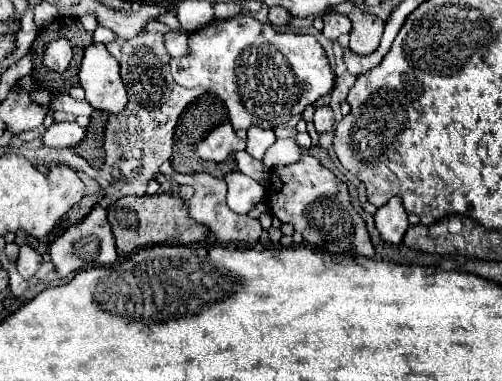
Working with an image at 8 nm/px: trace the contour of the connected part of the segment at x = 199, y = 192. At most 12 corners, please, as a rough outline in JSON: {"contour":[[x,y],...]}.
{"contour":[[210,174],[184,176],[196,192],[190,216],[218,242],[256,242],[258,220],[226,204],[226,182]]}

